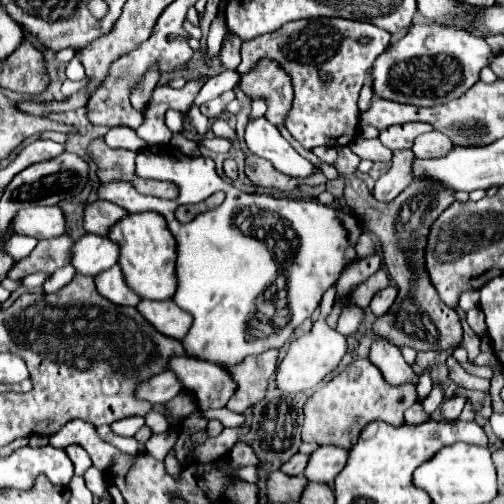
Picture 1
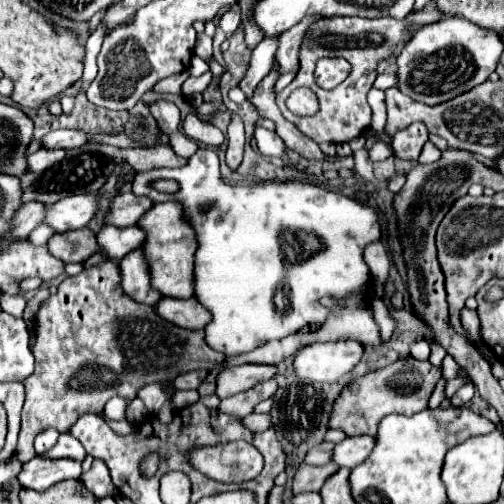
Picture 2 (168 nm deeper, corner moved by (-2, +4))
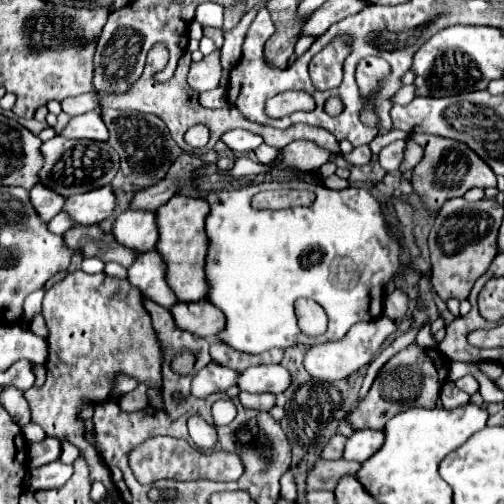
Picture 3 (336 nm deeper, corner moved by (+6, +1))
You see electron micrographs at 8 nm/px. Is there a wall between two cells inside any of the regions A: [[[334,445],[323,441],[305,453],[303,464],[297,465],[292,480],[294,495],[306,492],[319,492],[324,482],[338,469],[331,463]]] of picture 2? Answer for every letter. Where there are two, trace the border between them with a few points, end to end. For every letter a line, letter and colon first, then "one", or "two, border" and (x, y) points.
A: two, border (303, 463), (310, 465), (330, 463)

